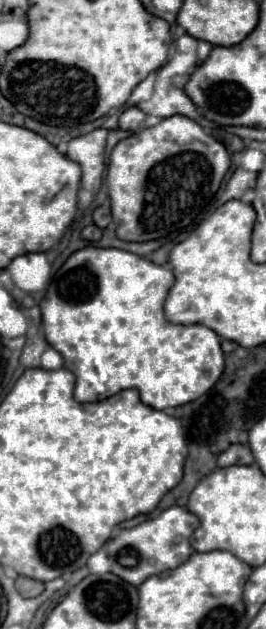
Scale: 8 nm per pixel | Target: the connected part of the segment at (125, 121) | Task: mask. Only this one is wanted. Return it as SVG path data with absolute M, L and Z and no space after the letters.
M129 107L119 117L119 129L123 129L123 131L137 131L137 127L139 127L139 123L143 119L145 119L145 113L141 113L141 109Z

